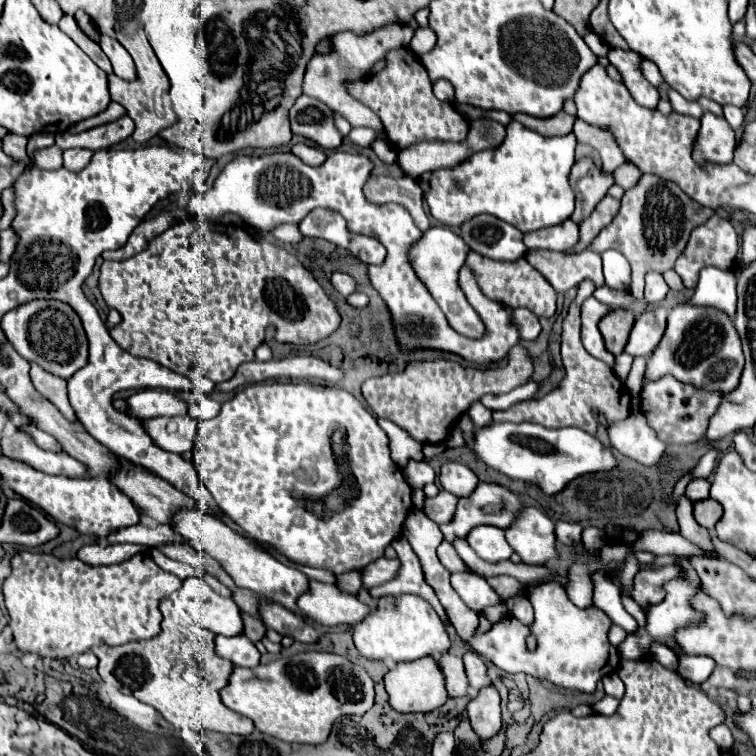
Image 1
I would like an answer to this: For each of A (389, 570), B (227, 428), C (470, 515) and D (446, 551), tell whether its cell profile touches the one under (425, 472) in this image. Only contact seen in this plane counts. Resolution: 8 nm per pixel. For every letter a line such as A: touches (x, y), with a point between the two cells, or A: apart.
A: apart
B: touches (406, 480)
C: apart
D: apart

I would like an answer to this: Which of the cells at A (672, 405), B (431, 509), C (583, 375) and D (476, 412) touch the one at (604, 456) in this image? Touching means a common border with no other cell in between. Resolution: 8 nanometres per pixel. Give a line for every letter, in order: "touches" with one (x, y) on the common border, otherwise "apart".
A: apart
B: apart
C: touches (546, 426)
D: touches (485, 426)

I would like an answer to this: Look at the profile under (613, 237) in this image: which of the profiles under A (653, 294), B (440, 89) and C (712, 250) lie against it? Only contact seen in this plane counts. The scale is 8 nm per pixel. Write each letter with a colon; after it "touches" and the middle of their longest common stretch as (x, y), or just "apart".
A: touches (644, 280)
B: apart
C: touches (689, 237)

